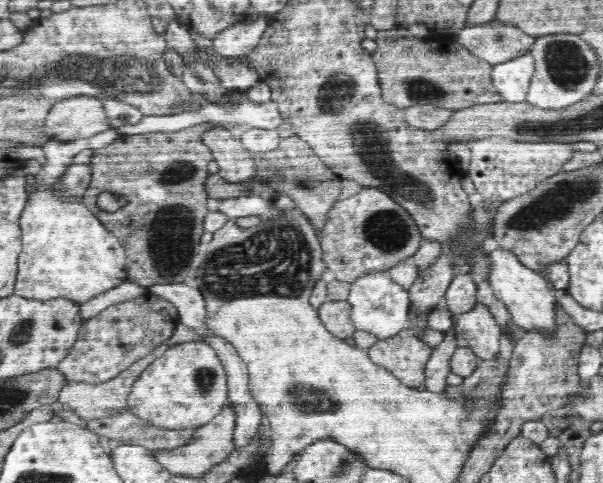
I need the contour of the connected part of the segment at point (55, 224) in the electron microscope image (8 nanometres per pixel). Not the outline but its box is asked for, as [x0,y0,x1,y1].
[16,127,127,304]

